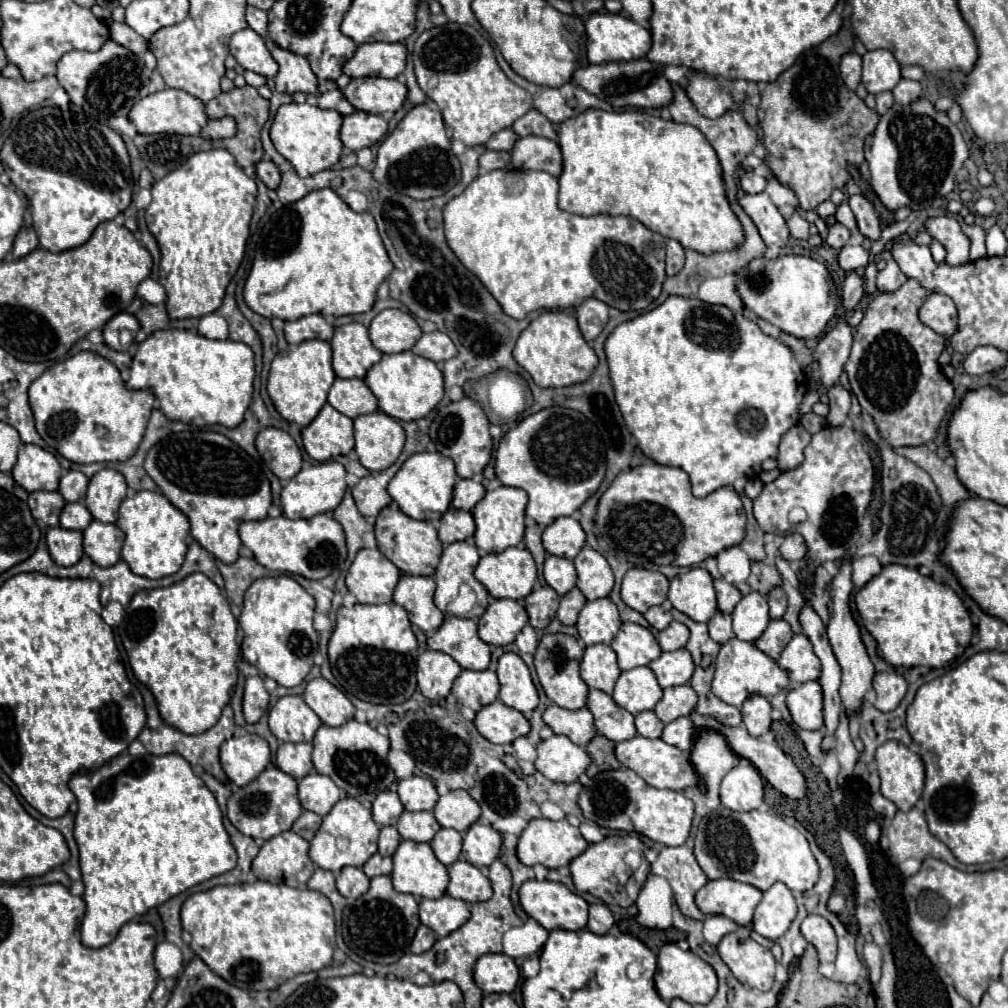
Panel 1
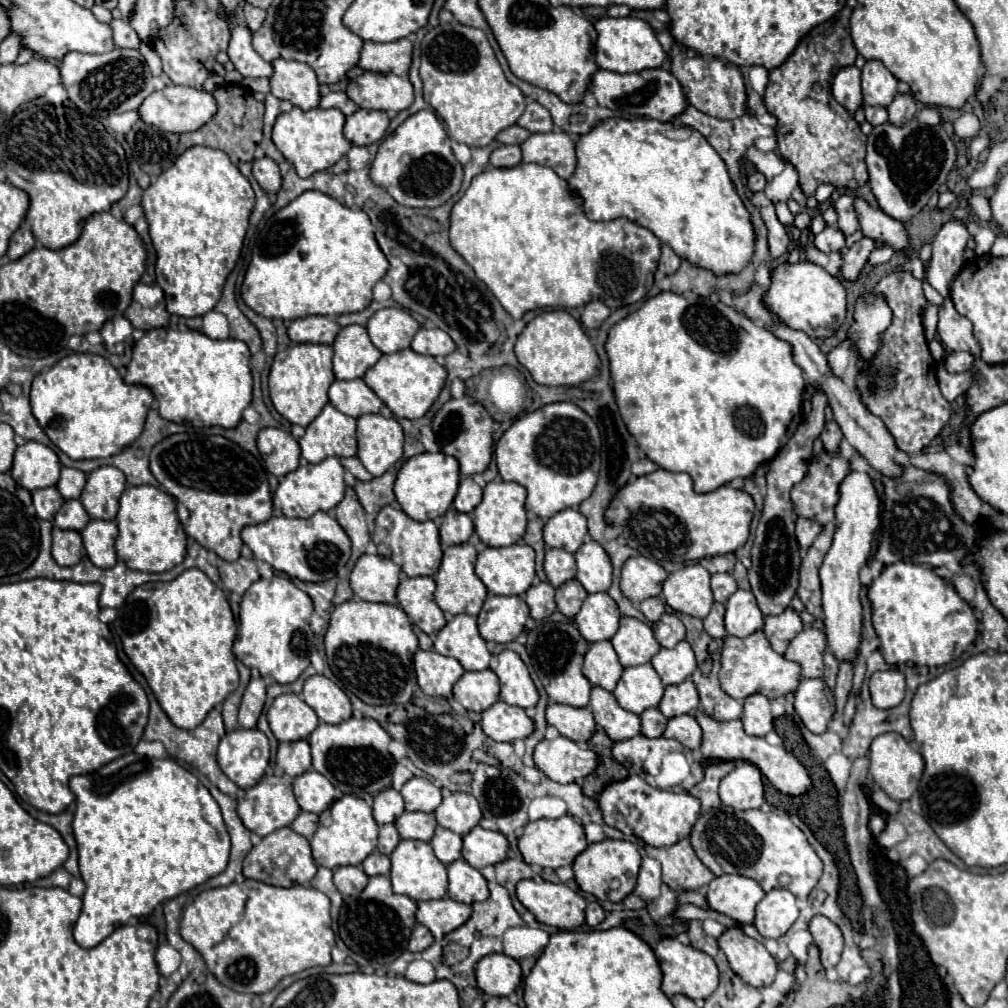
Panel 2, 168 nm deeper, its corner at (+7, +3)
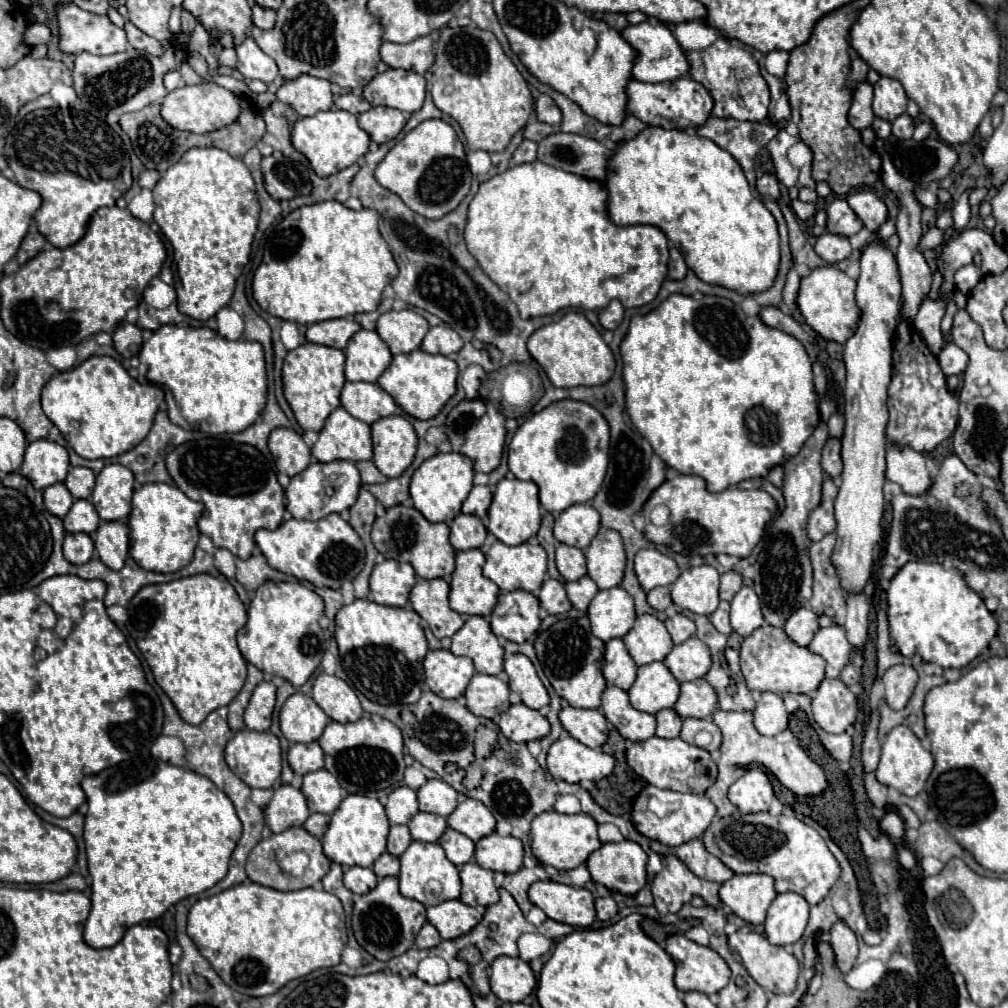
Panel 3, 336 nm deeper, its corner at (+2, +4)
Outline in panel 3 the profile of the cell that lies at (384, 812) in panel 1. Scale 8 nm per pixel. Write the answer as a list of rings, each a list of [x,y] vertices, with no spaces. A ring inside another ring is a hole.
[[[397,787],[385,805],[389,821],[395,823],[409,823],[413,815],[419,813],[419,803],[417,803],[417,791],[411,787]]]

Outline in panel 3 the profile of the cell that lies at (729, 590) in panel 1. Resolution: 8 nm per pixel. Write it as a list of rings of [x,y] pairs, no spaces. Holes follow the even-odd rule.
[[[727,571],[721,575],[721,589],[719,589],[719,597],[725,601],[731,601],[733,595],[743,587],[741,575],[737,571]]]

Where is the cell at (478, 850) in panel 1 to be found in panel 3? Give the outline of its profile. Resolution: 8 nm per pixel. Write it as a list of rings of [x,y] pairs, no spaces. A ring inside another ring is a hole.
[[[491,833],[475,843],[475,859],[483,869],[515,873],[523,867],[523,845],[515,837],[501,837]]]

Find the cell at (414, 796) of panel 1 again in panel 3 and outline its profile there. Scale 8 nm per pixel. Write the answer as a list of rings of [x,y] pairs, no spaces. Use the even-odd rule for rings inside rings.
[[[429,779],[417,793],[419,793],[419,809],[441,817],[449,817],[459,803],[457,799],[459,793],[443,779]]]

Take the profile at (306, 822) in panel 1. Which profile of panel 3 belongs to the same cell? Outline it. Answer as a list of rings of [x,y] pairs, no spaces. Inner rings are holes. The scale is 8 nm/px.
[[[311,813],[303,827],[305,827],[309,833],[313,833],[315,837],[319,837],[319,839],[321,839],[321,837],[325,835],[327,827],[329,827],[329,821],[331,821],[331,817],[329,817],[329,815],[323,815],[323,813]]]

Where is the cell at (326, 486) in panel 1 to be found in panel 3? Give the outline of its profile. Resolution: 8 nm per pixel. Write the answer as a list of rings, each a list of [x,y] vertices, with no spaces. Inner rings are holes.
[[[331,461],[331,463],[313,463],[303,473],[291,479],[291,485],[285,491],[287,497],[287,511],[295,519],[319,521],[331,513],[341,513],[349,509],[359,495],[361,477],[353,461]]]

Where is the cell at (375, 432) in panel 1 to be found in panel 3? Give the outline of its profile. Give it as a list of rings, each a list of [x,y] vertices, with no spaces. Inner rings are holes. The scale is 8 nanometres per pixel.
[[[383,417],[371,425],[373,463],[387,477],[399,477],[415,459],[417,433],[413,425],[399,417]]]

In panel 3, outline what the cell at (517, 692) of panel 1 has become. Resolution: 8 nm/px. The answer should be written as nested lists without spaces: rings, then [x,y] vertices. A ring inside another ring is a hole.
[[[509,655],[505,659],[505,673],[509,675],[511,691],[517,691],[527,707],[541,709],[549,705],[547,689],[537,677],[535,665],[525,655]]]

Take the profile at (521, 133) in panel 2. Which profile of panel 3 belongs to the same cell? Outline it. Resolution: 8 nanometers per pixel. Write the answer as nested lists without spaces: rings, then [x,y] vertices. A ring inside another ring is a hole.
[[[531,121],[527,127],[525,127],[525,137],[531,139],[531,141],[543,141],[547,135],[551,135],[555,131],[553,125],[547,125],[547,123],[541,123],[541,121]]]

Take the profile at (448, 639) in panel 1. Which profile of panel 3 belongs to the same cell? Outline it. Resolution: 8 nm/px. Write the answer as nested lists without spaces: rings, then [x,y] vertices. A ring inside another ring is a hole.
[[[469,617],[451,641],[451,653],[471,657],[479,673],[499,675],[503,671],[503,647],[485,617]]]

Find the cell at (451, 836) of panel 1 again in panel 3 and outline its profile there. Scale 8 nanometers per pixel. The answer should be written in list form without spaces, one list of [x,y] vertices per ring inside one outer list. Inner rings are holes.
[[[451,827],[443,833],[443,837],[439,839],[439,845],[445,849],[447,859],[457,867],[469,863],[475,855],[475,843]]]

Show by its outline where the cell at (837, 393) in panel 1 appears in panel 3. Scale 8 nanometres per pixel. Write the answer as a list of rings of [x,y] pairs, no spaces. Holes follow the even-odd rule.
[[[829,439],[825,449],[823,449],[823,459],[821,459],[821,467],[823,467],[823,473],[829,475],[829,477],[837,477],[841,475],[841,441],[839,439]]]

